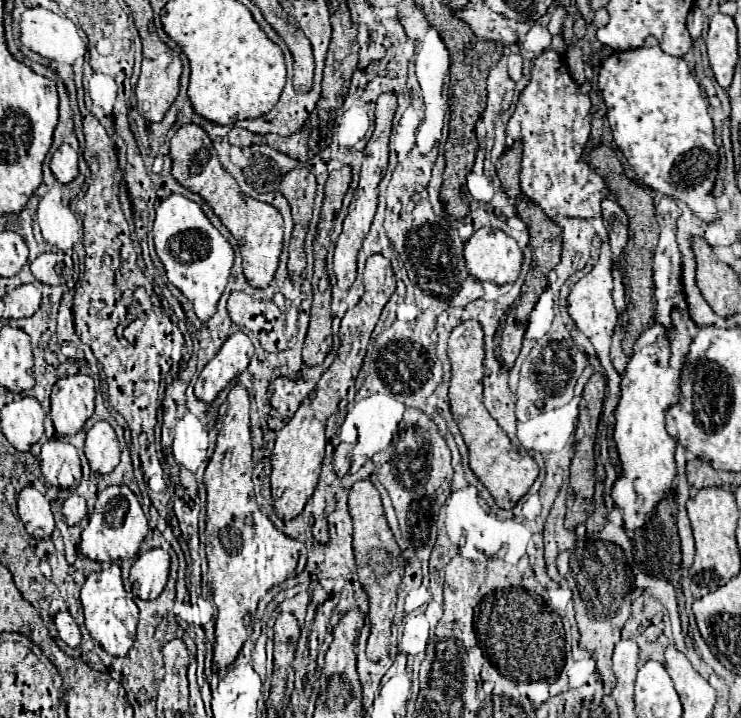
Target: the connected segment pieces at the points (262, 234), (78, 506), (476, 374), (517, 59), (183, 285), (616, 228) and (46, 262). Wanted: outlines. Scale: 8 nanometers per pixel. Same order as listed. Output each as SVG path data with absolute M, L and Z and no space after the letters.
M184 124L174 134L174 138L170 140L170 158L172 158L172 176L184 188L198 194L238 242L242 268L244 268L244 276L248 284L254 288L266 288L270 280L274 278L274 272L278 268L278 258L282 252L284 222L282 222L280 212L274 206L252 200L240 192L238 182L222 168L210 138L196 124Z
M72 494L64 504L62 504L62 514L68 526L80 524L80 520L86 516L86 500L80 498L78 494Z
M466 320L458 324L448 338L448 360L452 364L452 378L448 388L450 412L458 422L460 434L468 446L470 470L478 476L478 480L488 488L494 502L510 510L532 486L538 476L538 466L532 456L522 454L512 448L510 438L498 426L498 422L488 414L482 402L482 378L484 378L484 332L476 320Z
M512 44L510 50L512 50L512 54L508 56L508 74L514 82L518 82L522 78L522 56L520 56L520 52L518 52L520 48L516 44Z
M180 194L168 196L156 208L156 220L152 232L154 232L156 254L166 270L166 278L188 298L196 316L202 322L210 320L214 316L216 304L226 288L230 268L234 264L232 246L210 224L202 208Z
M610 198L602 200L602 218L604 218L604 226L608 230L608 238L610 238L610 246L614 252L614 262L618 262L620 252L628 240L628 218L626 212Z
M46 252L42 256L38 256L32 264L32 274L36 276L38 282L48 284L48 286L56 286L56 284L64 284L64 276L62 276L62 268L64 268L64 254L62 252Z

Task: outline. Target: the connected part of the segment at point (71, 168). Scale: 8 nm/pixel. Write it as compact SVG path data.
M62 144L54 154L52 154L52 160L50 160L50 170L54 172L54 176L68 184L72 182L76 176L78 176L78 154L68 146L68 144Z

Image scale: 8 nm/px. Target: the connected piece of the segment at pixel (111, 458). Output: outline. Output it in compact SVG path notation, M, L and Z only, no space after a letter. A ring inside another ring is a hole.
M100 420L88 430L84 454L90 462L90 468L98 474L108 474L118 466L120 446L114 428L108 422Z

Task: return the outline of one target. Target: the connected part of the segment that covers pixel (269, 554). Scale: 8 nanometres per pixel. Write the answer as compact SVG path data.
M234 386L226 402L218 410L218 438L214 454L204 472L204 484L208 488L206 504L206 558L208 558L208 582L212 588L214 604L218 608L216 616L216 642L212 656L212 670L220 672L230 666L242 644L250 636L250 616L256 612L260 598L274 586L282 584L286 578L300 574L306 568L306 546L286 534L282 534L256 506L252 494L252 444L250 444L250 400L244 386Z

